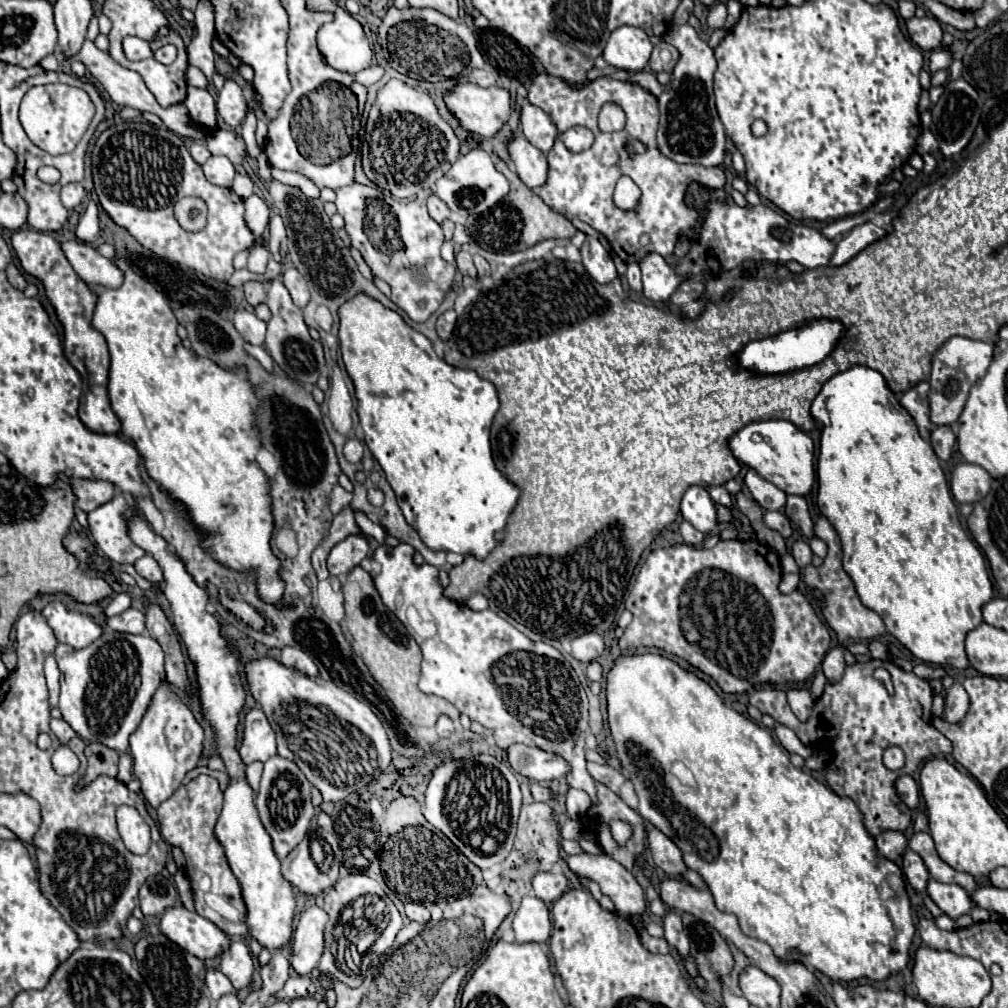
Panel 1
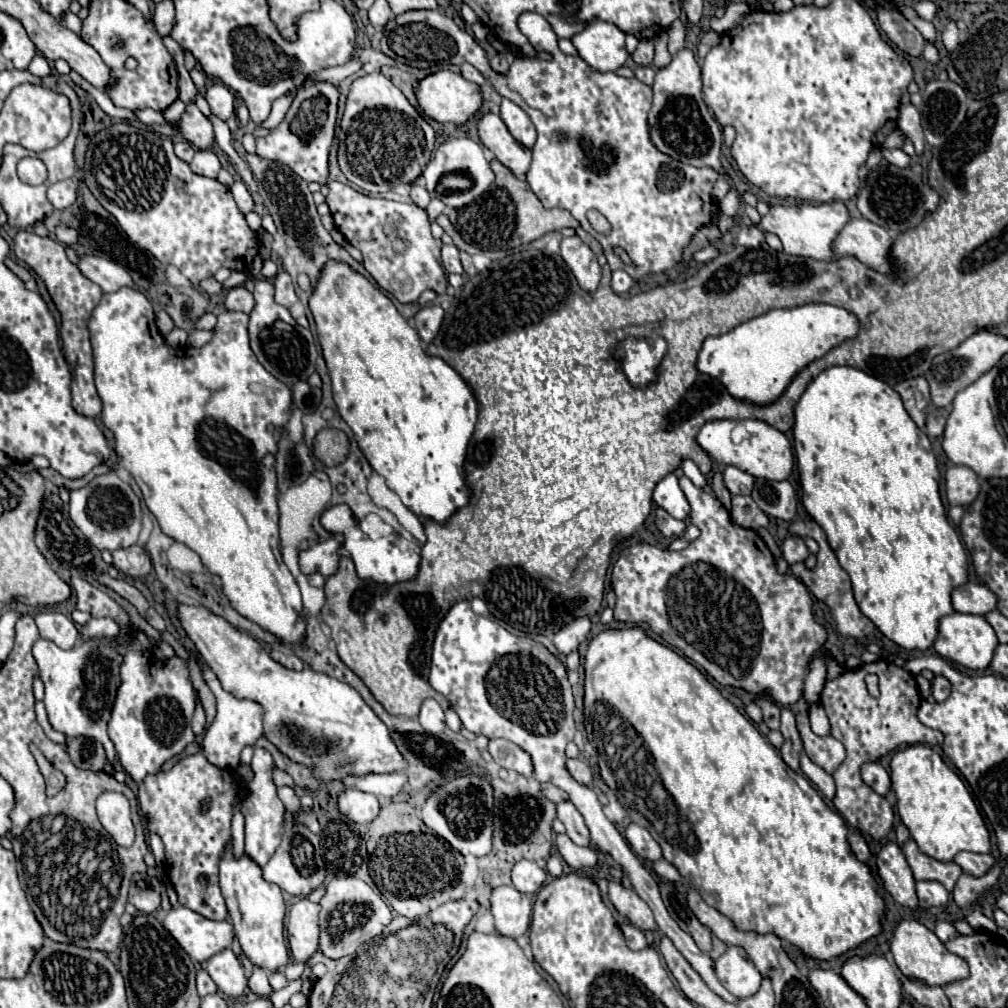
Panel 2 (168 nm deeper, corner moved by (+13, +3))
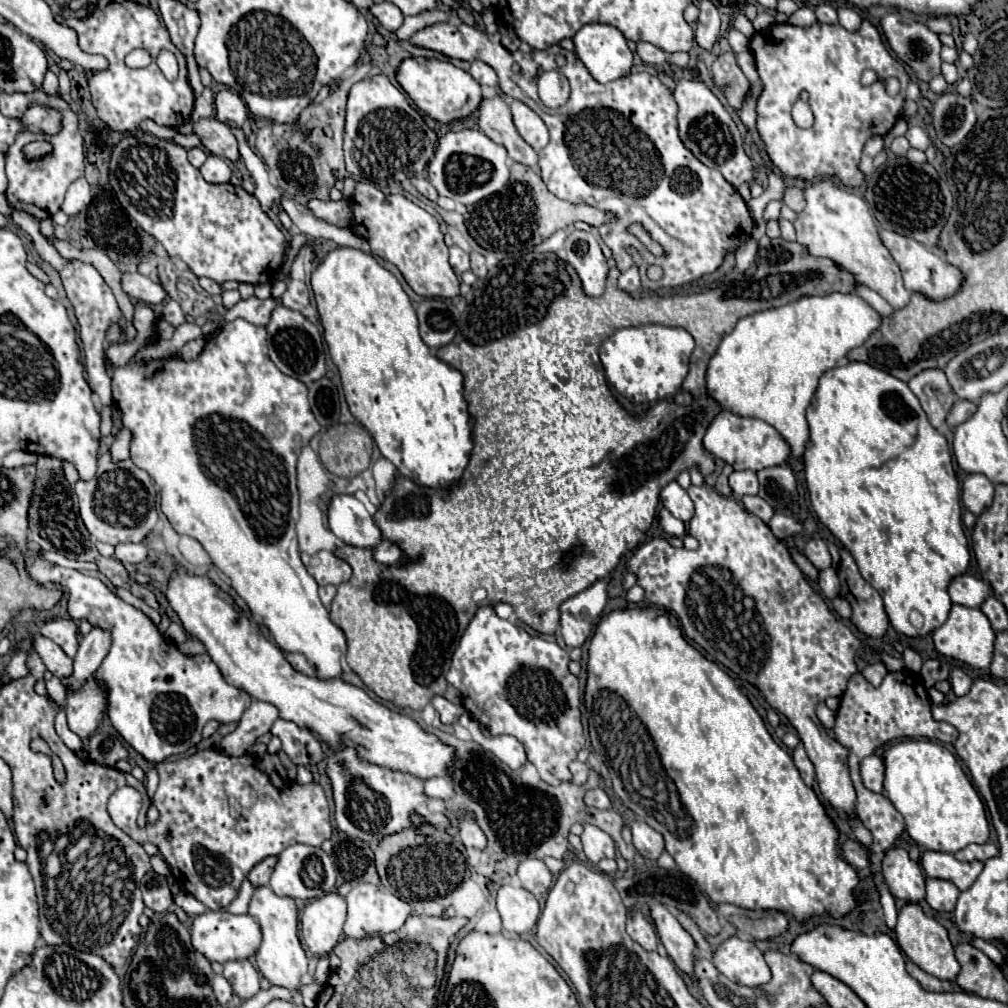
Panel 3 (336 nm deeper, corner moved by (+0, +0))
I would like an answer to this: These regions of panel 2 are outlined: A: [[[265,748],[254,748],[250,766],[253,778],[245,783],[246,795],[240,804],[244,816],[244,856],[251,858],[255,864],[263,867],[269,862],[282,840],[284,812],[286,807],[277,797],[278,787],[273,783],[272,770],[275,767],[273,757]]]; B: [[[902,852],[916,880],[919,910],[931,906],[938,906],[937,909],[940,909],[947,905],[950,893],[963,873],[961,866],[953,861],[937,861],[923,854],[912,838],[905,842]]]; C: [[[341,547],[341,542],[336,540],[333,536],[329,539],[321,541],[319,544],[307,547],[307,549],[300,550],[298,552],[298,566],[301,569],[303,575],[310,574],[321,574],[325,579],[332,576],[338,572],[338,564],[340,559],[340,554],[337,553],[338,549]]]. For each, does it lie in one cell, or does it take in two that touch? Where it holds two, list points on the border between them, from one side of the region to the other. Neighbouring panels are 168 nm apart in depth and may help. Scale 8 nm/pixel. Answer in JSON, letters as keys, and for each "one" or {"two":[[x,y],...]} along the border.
{"A":"one","B":{"two":[[916,881],[938,881],[949,893]]},"C":"one"}

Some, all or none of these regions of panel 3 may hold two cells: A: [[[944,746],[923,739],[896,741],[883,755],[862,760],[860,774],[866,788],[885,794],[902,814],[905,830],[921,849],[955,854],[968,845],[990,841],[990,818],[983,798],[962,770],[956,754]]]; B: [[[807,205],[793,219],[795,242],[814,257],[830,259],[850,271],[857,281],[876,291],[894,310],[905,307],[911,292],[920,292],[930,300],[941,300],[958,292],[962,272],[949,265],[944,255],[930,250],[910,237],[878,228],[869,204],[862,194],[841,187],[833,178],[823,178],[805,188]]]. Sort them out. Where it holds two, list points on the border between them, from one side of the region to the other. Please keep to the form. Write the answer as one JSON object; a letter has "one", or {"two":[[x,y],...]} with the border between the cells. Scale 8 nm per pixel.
{"A":{"two":[[882,755],[884,765],[883,793]]},"B":{"two":[[878,228],[877,232],[881,242],[899,268],[903,284],[911,291]]}}

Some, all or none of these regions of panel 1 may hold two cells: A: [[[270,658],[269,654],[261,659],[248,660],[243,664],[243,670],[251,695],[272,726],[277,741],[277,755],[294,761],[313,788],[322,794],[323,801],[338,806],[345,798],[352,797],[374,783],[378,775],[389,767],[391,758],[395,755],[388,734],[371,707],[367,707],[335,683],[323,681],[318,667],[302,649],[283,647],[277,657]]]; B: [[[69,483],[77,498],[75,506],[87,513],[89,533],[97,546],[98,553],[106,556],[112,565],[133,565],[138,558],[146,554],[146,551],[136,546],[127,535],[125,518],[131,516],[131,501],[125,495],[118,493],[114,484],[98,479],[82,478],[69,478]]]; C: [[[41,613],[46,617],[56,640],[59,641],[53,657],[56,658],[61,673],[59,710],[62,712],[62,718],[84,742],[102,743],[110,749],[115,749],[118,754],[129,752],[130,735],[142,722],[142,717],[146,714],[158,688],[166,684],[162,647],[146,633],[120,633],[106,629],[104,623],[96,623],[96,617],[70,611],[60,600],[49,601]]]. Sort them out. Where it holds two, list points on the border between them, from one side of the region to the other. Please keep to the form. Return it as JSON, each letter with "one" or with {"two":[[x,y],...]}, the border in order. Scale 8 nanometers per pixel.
{"A":{"two":[[277,656],[277,659],[285,666],[295,668],[312,677],[318,676]]},"B":{"two":[[118,493],[110,500],[93,508],[87,514]]},"C":{"two":[[106,629],[100,636],[80,648],[73,647],[64,642],[59,643]]}}

